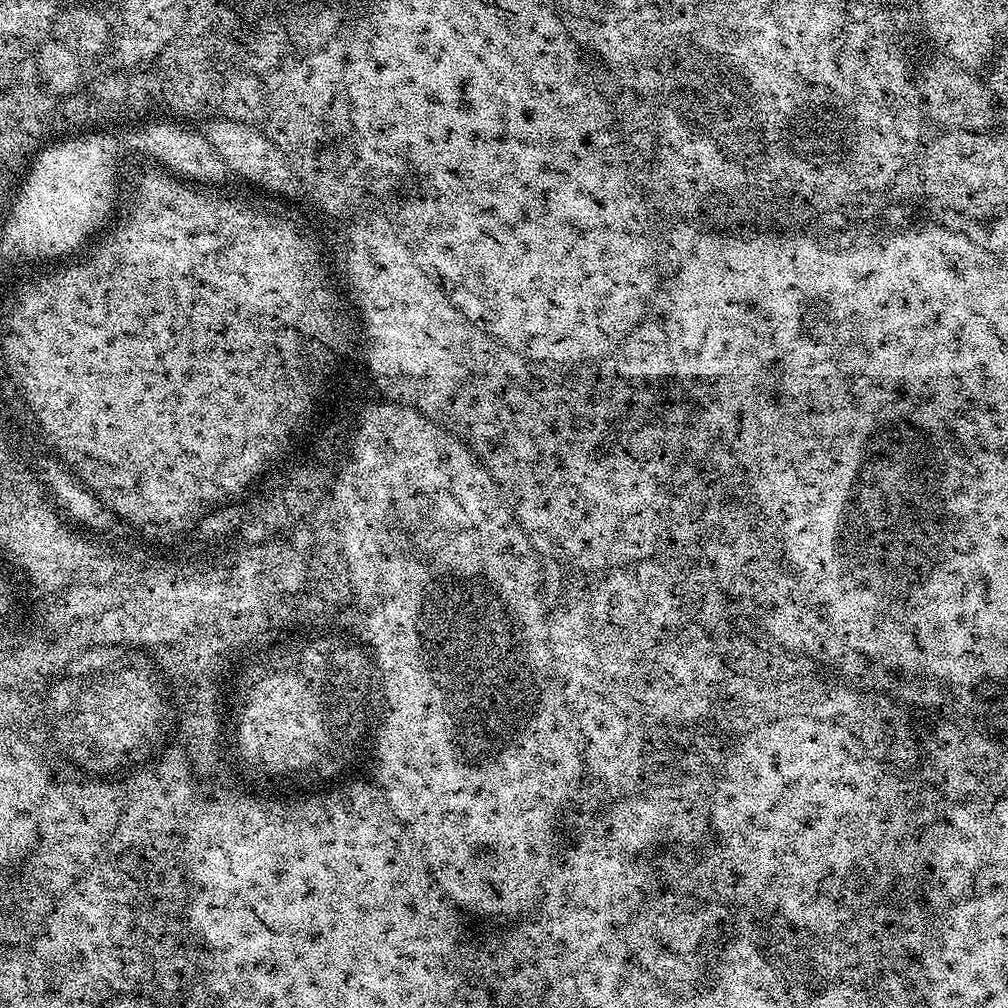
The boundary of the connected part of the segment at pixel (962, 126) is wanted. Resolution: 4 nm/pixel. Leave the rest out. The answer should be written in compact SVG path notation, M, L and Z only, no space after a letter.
M937 54L924 69L918 72L920 99L927 119L941 129L954 132L987 132L998 120L998 101L971 68L963 68L950 57Z

